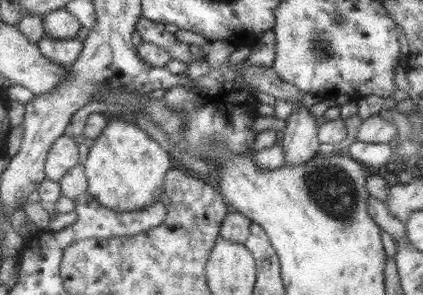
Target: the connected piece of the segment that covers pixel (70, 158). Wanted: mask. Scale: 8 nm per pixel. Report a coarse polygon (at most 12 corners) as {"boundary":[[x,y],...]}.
{"boundary":[[62,133],[45,158],[45,178],[58,180],[78,164],[77,143]]}

